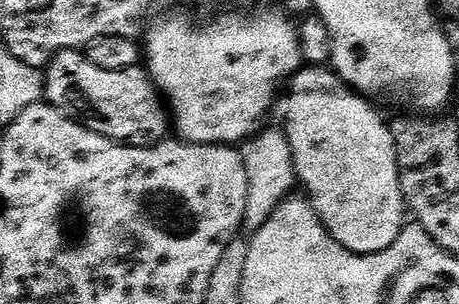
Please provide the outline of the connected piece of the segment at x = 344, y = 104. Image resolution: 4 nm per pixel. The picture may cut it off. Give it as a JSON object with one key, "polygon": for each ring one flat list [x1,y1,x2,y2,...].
{"polygon":[[302,68,293,74,288,89,283,128,291,143,297,180,313,210,329,234,353,253,378,253,391,247,407,224,392,128,373,110,374,102,350,89,332,68]]}

